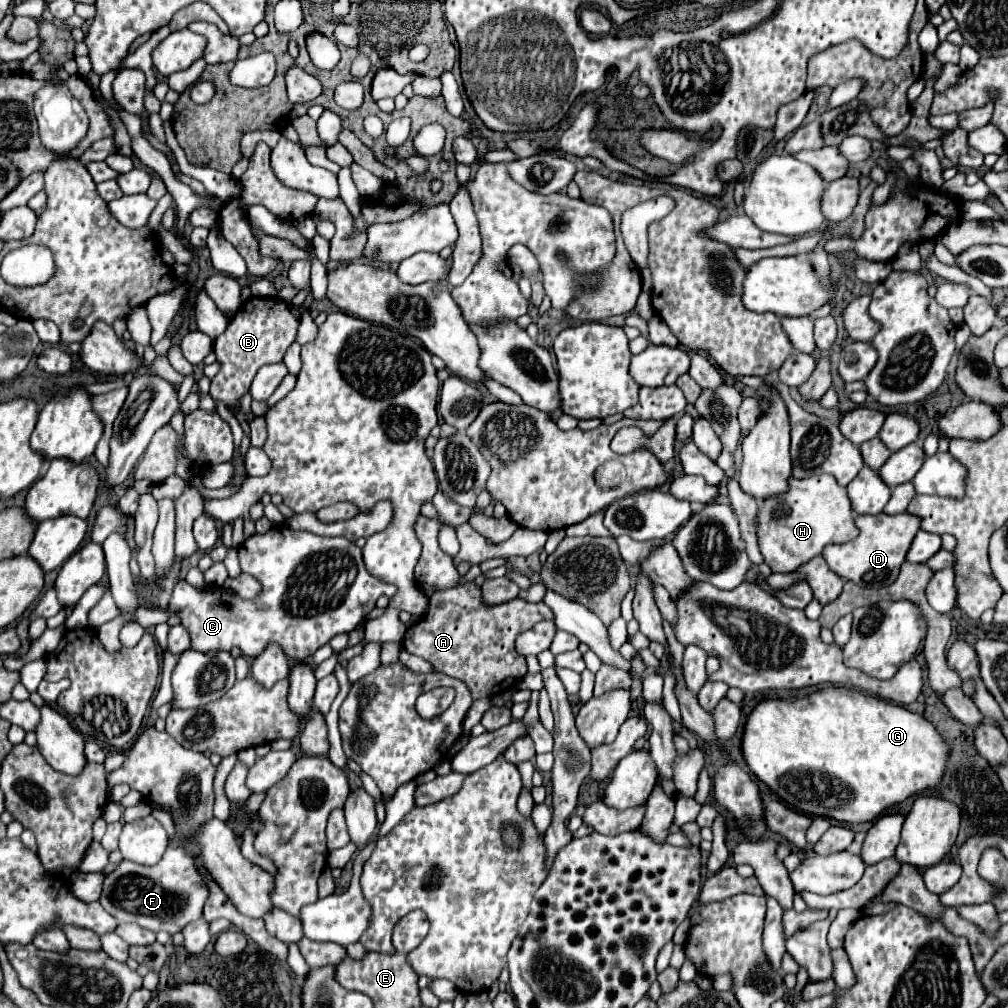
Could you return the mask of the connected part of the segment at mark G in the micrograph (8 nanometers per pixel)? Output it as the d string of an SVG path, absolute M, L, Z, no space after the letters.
M828 687L796 701L762 701L748 717L742 751L750 771L786 805L812 817L836 819L840 823L874 821L888 807L920 791L934 789L940 785L950 757L948 741L922 715L844 687Z

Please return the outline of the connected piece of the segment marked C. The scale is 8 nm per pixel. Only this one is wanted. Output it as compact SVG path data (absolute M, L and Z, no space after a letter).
M274 525L268 533L256 533L246 539L238 549L238 559L242 571L254 575L262 583L262 593L252 601L240 599L222 587L206 587L198 591L184 579L174 587L168 609L178 613L182 625L192 637L192 649L196 651L232 651L232 647L238 647L242 655L254 659L270 641L276 641L292 661L304 661L334 635L356 629L356 625L376 607L376 589L380 589L380 583L376 587L376 577L372 579L366 571L360 547L344 537L320 537L310 531L294 531L288 525Z

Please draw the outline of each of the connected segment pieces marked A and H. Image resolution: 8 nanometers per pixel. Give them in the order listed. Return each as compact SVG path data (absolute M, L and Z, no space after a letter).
M468 581L454 589L434 593L428 613L406 631L402 643L406 643L404 649L408 653L424 657L436 671L466 683L472 691L472 699L494 697L514 689L518 679L526 675L526 659L514 649L514 639L520 631L526 631L542 619L554 619L544 603L528 603L526 599L516 597L508 603L486 607L480 587L476 587L474 581Z
M814 475L806 479L788 479L788 491L784 495L772 495L760 501L756 515L756 535L764 563L772 573L790 573L808 559L822 553L830 543L848 543L856 537L854 511L846 489L836 483L832 475Z

